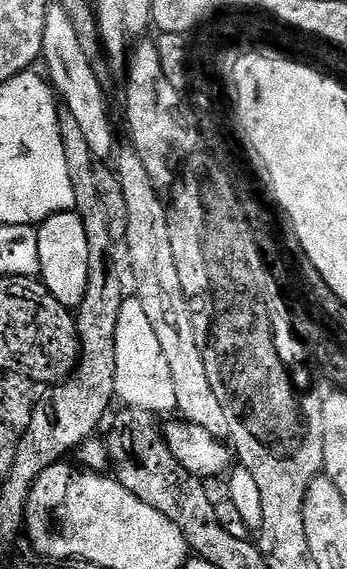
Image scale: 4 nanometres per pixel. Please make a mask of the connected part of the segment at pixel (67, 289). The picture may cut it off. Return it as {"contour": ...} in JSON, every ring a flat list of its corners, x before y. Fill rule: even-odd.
{"contour":[[61,211,50,215,44,222,37,224,39,239,40,281,60,301,60,305,71,309,78,308,84,301,88,289,88,237,84,233,84,221,78,212]]}

